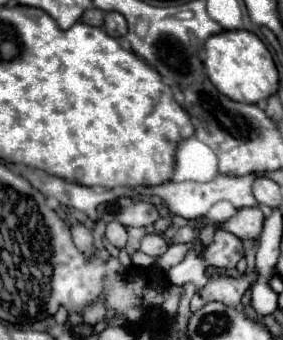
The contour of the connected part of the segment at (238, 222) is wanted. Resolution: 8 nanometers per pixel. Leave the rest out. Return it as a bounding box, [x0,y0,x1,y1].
[221,207,265,239]

